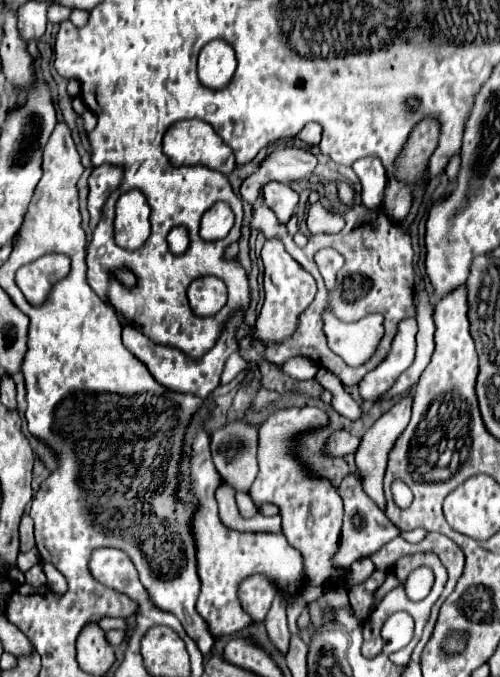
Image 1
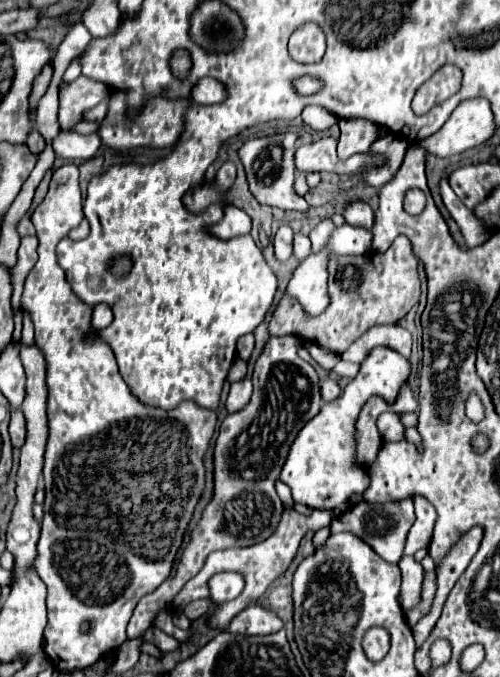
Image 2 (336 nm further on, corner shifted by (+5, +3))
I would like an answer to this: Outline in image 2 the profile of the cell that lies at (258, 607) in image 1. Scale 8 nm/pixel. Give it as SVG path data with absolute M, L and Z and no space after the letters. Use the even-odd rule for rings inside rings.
M285 508L283 514L281 514L281 522L279 522L277 530L275 530L267 540L263 540L263 542L259 542L259 544L253 544L253 546L247 546L247 548L227 548L225 550L212 552L207 557L203 568L201 568L201 572L199 572L195 578L191 578L191 580L183 586L183 590L173 598L171 610L173 610L173 612L183 612L183 608L185 608L189 602L207 598L207 580L209 580L213 574L217 574L217 572L238 572L245 578L243 594L237 596L233 602L221 604L221 606L215 610L213 618L211 618L211 624L213 624L215 628L227 628L227 624L231 622L231 618L233 618L235 614L239 614L239 612L245 610L247 606L255 604L255 600L267 590L267 586L287 570L287 566L291 564L291 560L293 560L293 556L295 556L295 552L297 552L297 548L299 548L299 542L301 542L303 534L305 534L307 530L315 530L315 528L319 530L319 528L323 528L323 526L329 526L331 518L333 518L333 512L331 512L331 510L313 510L311 516L301 516L301 514L295 512L293 508Z

